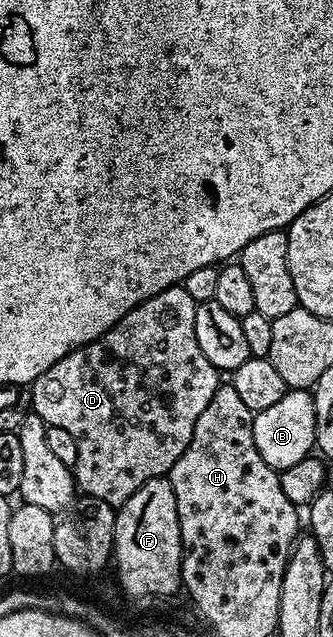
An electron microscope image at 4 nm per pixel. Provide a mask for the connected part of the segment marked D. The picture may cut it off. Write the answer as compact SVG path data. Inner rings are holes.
M182 284L169 287L149 299L145 299L129 315L125 315L105 335L101 335L92 345L82 345L80 349L74 349L65 359L53 363L49 371L42 373L37 380L31 382L29 388L31 391L31 407L39 418L48 426L61 427L62 430L69 431L73 435L73 440L77 445L77 459L73 468L75 474L75 484L86 496L96 497L105 503L113 506L121 506L131 498L134 493L149 479L154 477L167 477L171 472L173 463L181 459L181 455L189 447L193 439L193 427L197 427L197 419L201 419L201 411L209 407L209 399L219 389L221 384L221 373L205 359L205 354L197 343L197 323L195 322L195 306L197 302L189 295L189 291L183 289Z

